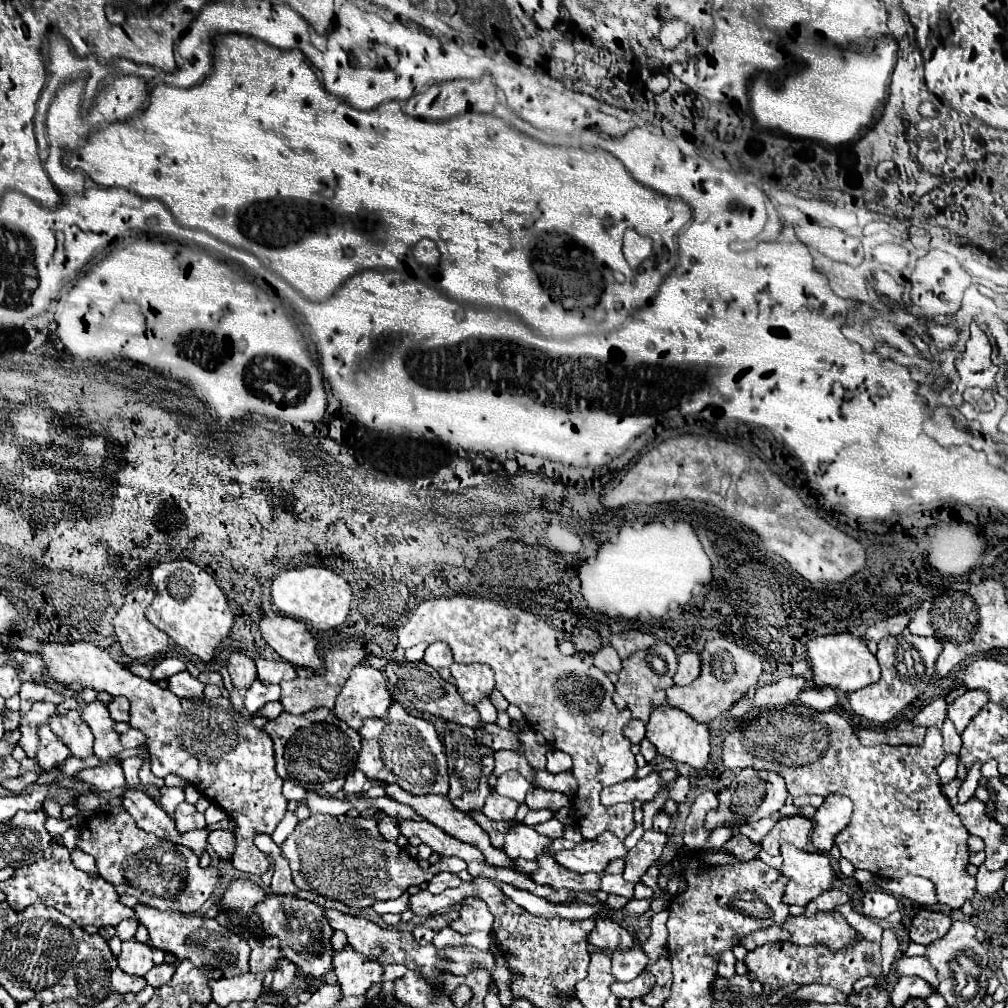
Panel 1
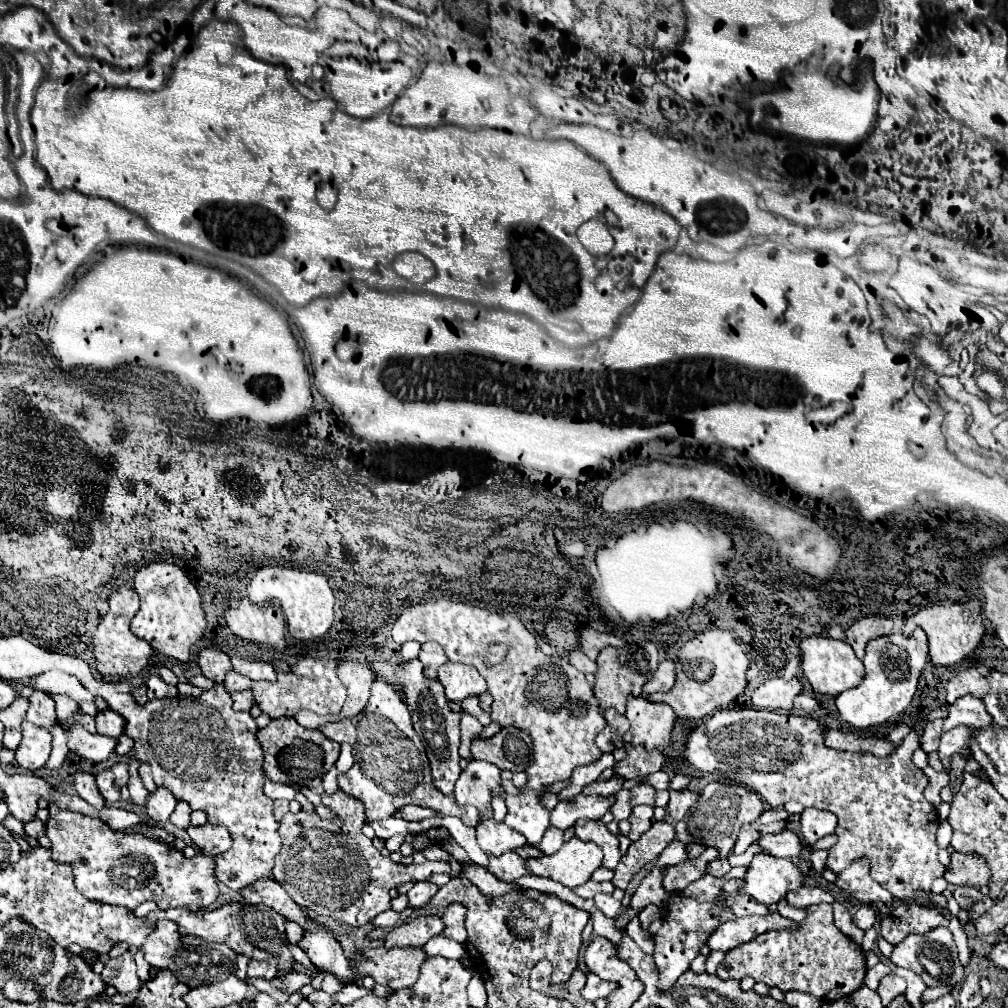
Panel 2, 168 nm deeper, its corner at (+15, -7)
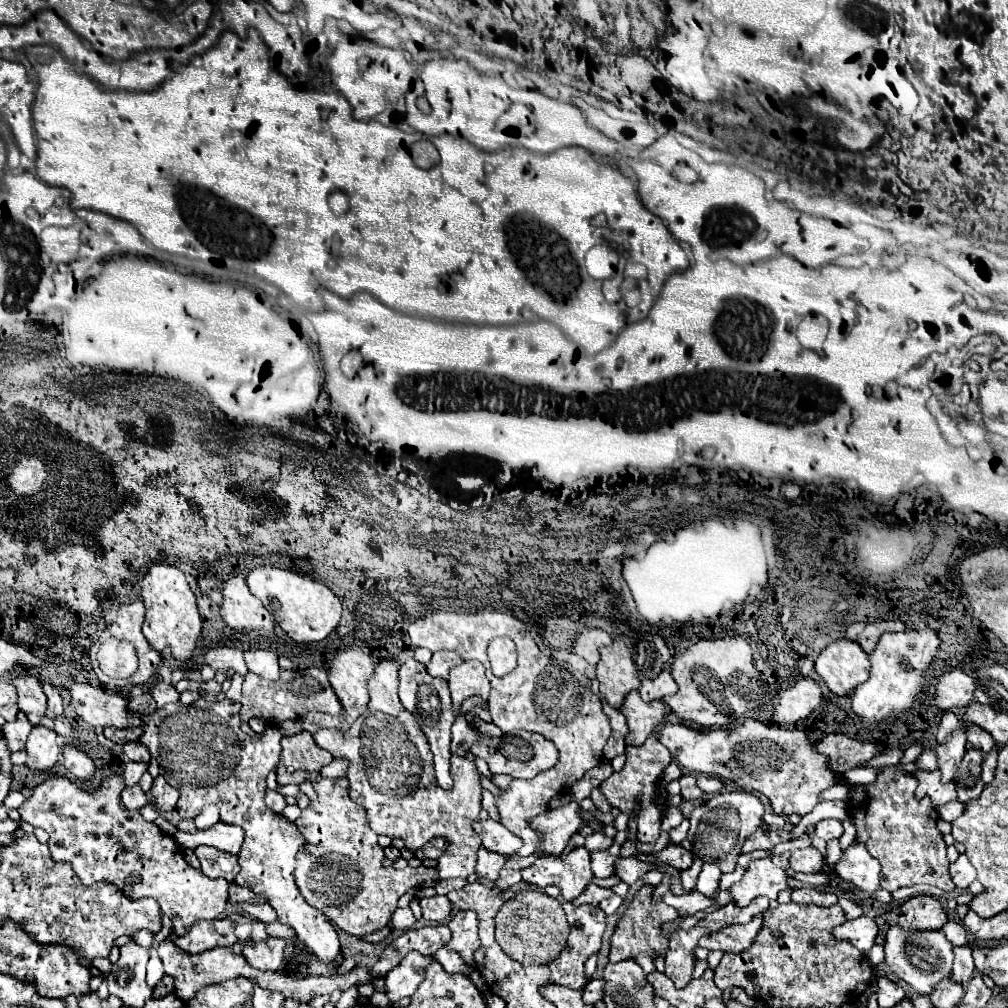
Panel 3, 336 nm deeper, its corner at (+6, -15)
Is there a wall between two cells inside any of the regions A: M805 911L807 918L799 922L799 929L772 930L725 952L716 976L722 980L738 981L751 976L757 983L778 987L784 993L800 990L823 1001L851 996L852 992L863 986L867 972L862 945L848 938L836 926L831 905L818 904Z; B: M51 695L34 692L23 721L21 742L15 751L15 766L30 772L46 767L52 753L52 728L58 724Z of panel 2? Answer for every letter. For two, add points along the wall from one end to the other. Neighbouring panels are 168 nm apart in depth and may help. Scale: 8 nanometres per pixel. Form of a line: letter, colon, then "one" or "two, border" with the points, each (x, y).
A: one
B: two, border (25, 721), (47, 728), (50, 731)

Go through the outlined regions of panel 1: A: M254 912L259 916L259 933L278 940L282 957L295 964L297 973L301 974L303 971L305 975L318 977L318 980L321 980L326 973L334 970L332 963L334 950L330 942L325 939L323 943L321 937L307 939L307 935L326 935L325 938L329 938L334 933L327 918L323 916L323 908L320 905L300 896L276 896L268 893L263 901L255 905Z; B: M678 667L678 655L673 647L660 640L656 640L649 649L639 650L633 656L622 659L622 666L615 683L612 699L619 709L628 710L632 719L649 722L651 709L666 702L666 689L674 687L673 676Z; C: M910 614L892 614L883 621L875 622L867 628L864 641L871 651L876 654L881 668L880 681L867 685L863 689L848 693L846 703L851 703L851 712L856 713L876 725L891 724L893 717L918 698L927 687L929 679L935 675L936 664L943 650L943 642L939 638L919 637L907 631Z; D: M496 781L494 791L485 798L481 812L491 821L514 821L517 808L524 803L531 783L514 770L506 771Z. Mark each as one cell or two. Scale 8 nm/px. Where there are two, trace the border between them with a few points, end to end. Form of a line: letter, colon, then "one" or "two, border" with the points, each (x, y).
A: one
B: one
C: two, border (906, 631), (904, 630), (896, 635), (888, 635), (882, 638), (877, 644), (876, 654)
D: two, border (494, 789), (499, 794), (512, 798), (519, 803)

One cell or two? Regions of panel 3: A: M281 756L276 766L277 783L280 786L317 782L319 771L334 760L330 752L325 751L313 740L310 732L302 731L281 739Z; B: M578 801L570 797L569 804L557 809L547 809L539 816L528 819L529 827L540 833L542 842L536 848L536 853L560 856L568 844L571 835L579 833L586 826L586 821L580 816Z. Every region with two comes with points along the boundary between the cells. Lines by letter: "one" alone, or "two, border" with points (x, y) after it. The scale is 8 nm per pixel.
A: one
B: one

